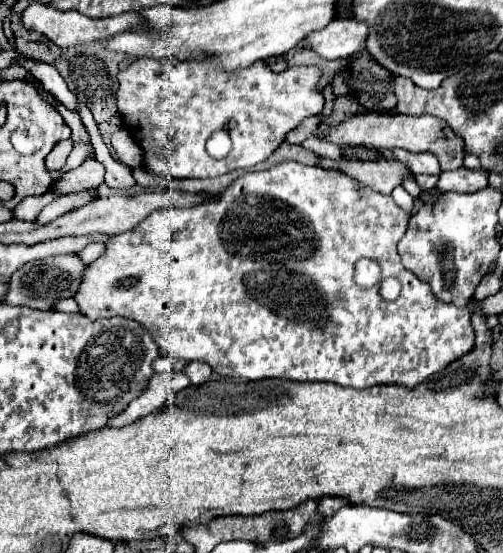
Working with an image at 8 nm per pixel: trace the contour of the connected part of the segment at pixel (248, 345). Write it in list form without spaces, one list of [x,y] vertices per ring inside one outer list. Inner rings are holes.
[[[285,161],[267,171],[245,173],[231,187],[227,187],[215,203],[203,203],[193,209],[159,209],[147,217],[137,229],[115,235],[107,243],[103,257],[93,261],[83,273],[79,293],[75,301],[89,319],[111,319],[117,315],[135,319],[153,331],[161,353],[185,361],[205,361],[223,377],[245,377],[245,379],[293,379],[293,381],[331,381],[343,387],[371,387],[377,383],[399,383],[405,387],[421,385],[429,375],[445,369],[451,361],[469,353],[475,345],[475,331],[471,325],[471,309],[455,307],[441,303],[433,297],[431,289],[419,281],[409,269],[403,267],[397,253],[397,241],[403,237],[409,223],[409,213],[397,209],[391,195],[373,193],[371,189],[359,189],[355,181],[339,171],[327,171],[319,167],[307,167],[297,161]],[[359,259],[373,259],[381,267],[387,267],[387,273],[397,277],[403,283],[401,295],[397,301],[383,301],[379,287],[361,289],[353,281],[353,267]]]

